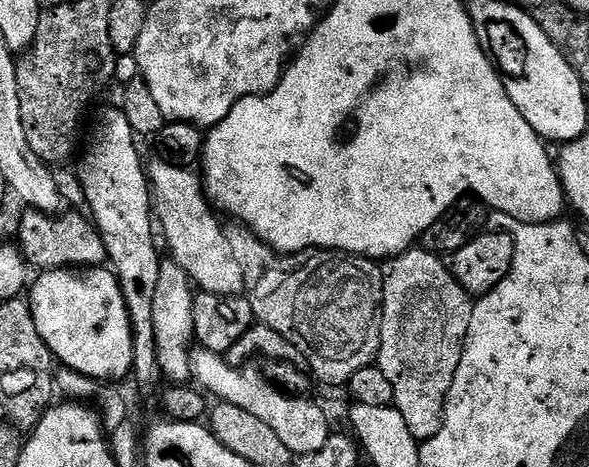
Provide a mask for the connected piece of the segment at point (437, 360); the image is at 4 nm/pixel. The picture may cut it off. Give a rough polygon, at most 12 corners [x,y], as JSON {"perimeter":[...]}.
{"perimeter":[[420,248],[381,266],[375,365],[414,438],[441,427],[475,298]]}

